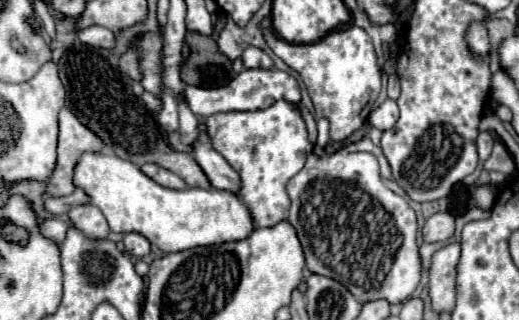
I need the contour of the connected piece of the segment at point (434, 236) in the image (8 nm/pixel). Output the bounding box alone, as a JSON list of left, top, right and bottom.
[423,211,455,243]

